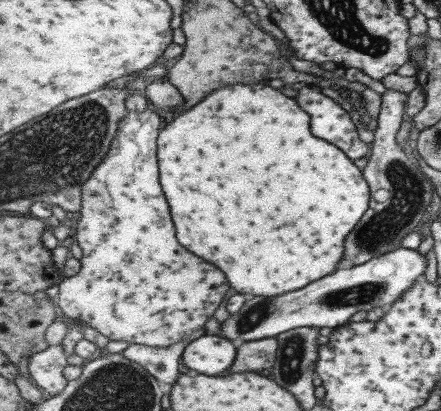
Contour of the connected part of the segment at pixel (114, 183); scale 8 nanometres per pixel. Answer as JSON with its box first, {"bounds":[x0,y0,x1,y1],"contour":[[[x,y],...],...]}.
{"bounds":[54,110,230,347],"contour":[[[129,110],[125,121],[120,124],[117,139],[105,161],[83,187],[81,218],[76,228],[77,244],[83,252],[81,271],[74,277],[63,279],[54,295],[60,312],[66,316],[91,325],[111,340],[150,347],[170,347],[182,339],[190,339],[194,331],[202,331],[230,291],[226,275],[218,271],[216,265],[202,263],[200,257],[182,247],[176,239],[176,227],[172,223],[170,205],[162,191],[158,171],[160,127],[162,119],[157,110]]]}

